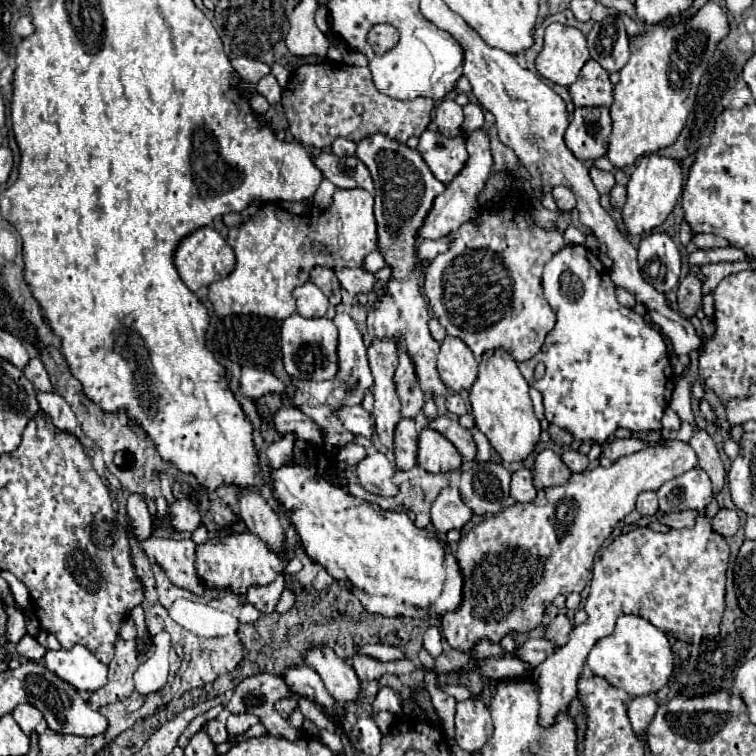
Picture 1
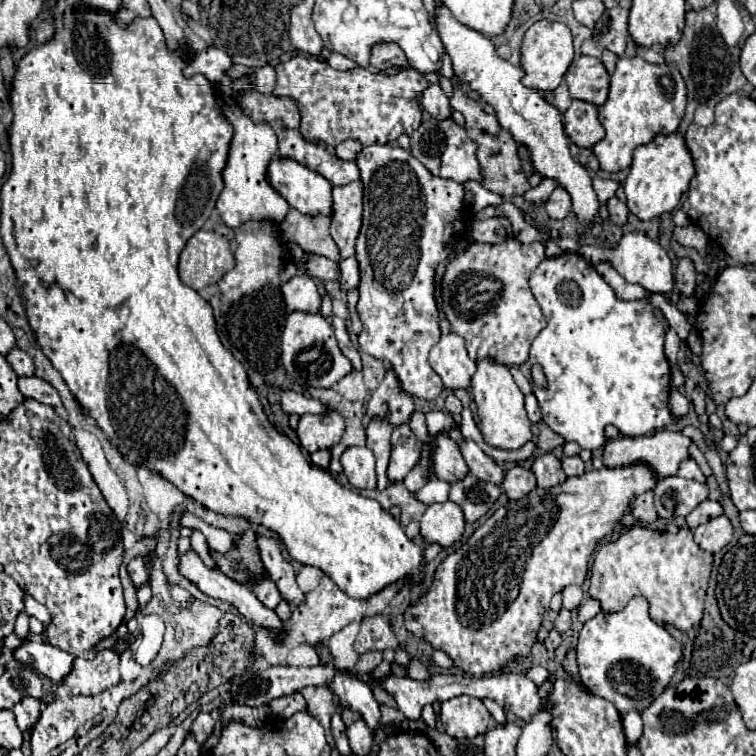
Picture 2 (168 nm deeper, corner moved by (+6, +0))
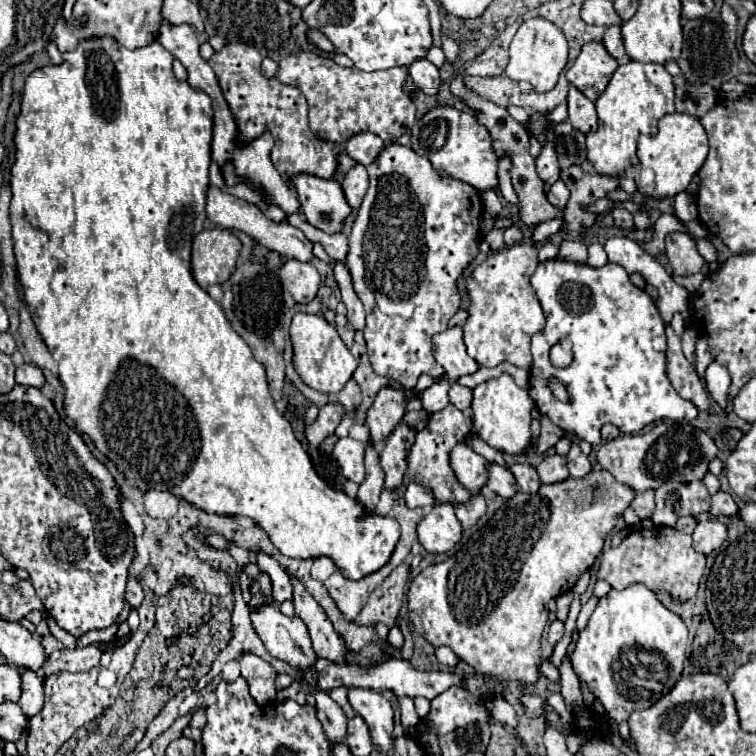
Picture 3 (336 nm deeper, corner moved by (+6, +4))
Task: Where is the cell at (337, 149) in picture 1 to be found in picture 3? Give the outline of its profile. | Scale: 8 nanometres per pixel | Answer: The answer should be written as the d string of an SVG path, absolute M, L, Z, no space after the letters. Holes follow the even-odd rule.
M359 133L355 137L351 137L345 145L345 153L355 159L361 165L369 165L371 161L377 159L377 155L381 153L381 149L385 147L385 143L373 135L373 133Z

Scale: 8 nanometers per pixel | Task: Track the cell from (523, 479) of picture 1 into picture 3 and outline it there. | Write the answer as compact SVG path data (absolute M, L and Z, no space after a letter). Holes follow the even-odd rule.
M513 463L513 465L509 467L509 471L513 473L513 477L515 477L515 481L517 481L517 485L519 485L521 491L525 491L525 493L535 493L535 491L541 487L539 475L537 475L535 467L531 467L531 465L527 465L527 463Z

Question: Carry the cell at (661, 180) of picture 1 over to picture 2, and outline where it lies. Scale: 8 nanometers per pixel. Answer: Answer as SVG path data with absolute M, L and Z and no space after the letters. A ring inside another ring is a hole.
M679 133L655 135L653 141L637 147L633 153L631 173L623 183L629 211L643 221L659 217L663 213L671 213L679 205L681 195L687 191L693 175L695 175L695 163L685 145L683 135Z

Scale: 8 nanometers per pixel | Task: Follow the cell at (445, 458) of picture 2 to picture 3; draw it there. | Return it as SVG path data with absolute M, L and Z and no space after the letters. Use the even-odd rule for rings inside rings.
M465 443L455 445L455 449L451 451L451 469L457 481L471 493L479 491L485 485L487 481L485 467L487 461L481 455L477 455L473 449L469 449Z

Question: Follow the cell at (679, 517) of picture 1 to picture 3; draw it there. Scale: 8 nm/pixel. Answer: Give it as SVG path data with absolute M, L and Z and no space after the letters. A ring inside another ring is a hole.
M717 491L715 495L711 495L711 509L709 509L709 513L713 517L733 517L737 511L739 511L737 501L729 493Z

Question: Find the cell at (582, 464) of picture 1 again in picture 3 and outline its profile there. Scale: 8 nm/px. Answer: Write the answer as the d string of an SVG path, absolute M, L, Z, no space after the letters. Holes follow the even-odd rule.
M573 439L571 451L567 455L567 463L569 463L569 475L571 477L585 477L591 471L589 459L579 449L579 439Z

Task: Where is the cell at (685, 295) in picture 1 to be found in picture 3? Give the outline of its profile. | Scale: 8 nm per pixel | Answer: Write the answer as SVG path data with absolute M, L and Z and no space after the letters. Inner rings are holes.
M671 233L667 237L667 257L675 275L695 275L705 263L687 233Z

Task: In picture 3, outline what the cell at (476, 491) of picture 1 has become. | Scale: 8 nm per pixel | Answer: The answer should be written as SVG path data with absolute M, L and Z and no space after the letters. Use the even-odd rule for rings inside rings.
M479 491L473 493L467 503L457 503L455 505L455 515L461 521L463 529L473 527L485 515L485 507L487 507L487 501Z

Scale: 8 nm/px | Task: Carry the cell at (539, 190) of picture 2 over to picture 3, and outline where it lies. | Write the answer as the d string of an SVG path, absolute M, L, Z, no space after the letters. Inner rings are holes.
M545 143L541 149L541 155L535 159L537 165L537 173L545 183L555 183L559 179L559 163L557 163L557 153L553 149L553 143Z

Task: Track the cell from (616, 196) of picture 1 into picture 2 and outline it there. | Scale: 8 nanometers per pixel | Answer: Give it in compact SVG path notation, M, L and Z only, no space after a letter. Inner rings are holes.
M611 197L609 201L607 201L607 209L609 209L609 215L611 215L611 221L615 223L615 225L625 225L627 223L627 215L629 215L629 209L627 209L627 205L623 203L623 201L619 201L617 197Z

